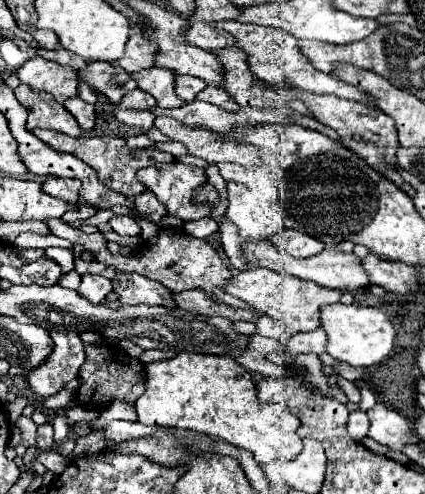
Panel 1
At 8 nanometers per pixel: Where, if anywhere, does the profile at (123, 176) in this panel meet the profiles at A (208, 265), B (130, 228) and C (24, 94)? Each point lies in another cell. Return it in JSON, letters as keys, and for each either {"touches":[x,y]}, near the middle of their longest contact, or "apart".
{"A":"apart","B":"apart","C":{"touches":[56,131]}}

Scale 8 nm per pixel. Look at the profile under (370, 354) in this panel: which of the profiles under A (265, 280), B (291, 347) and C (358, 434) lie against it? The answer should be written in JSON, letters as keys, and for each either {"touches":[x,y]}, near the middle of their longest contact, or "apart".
{"A":{"touches":[322,306]},"B":{"touches":[326,336]},"C":"apart"}

